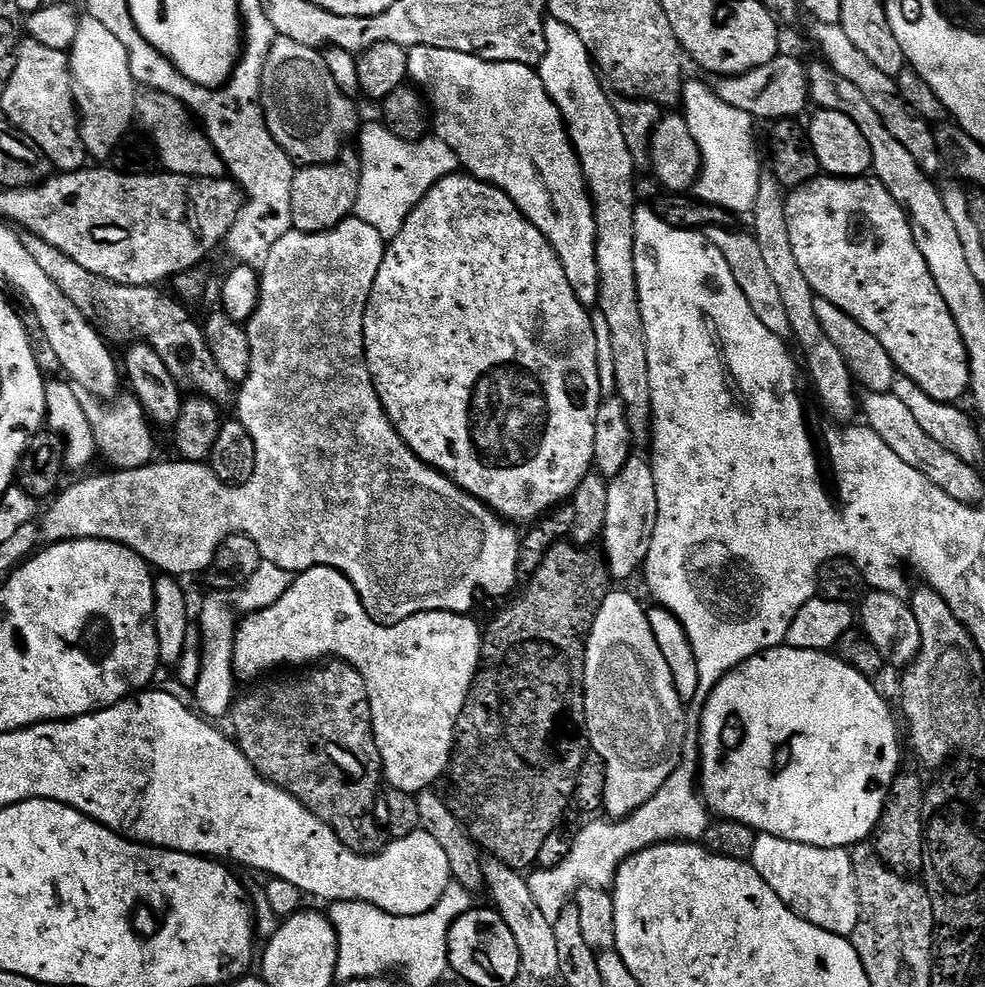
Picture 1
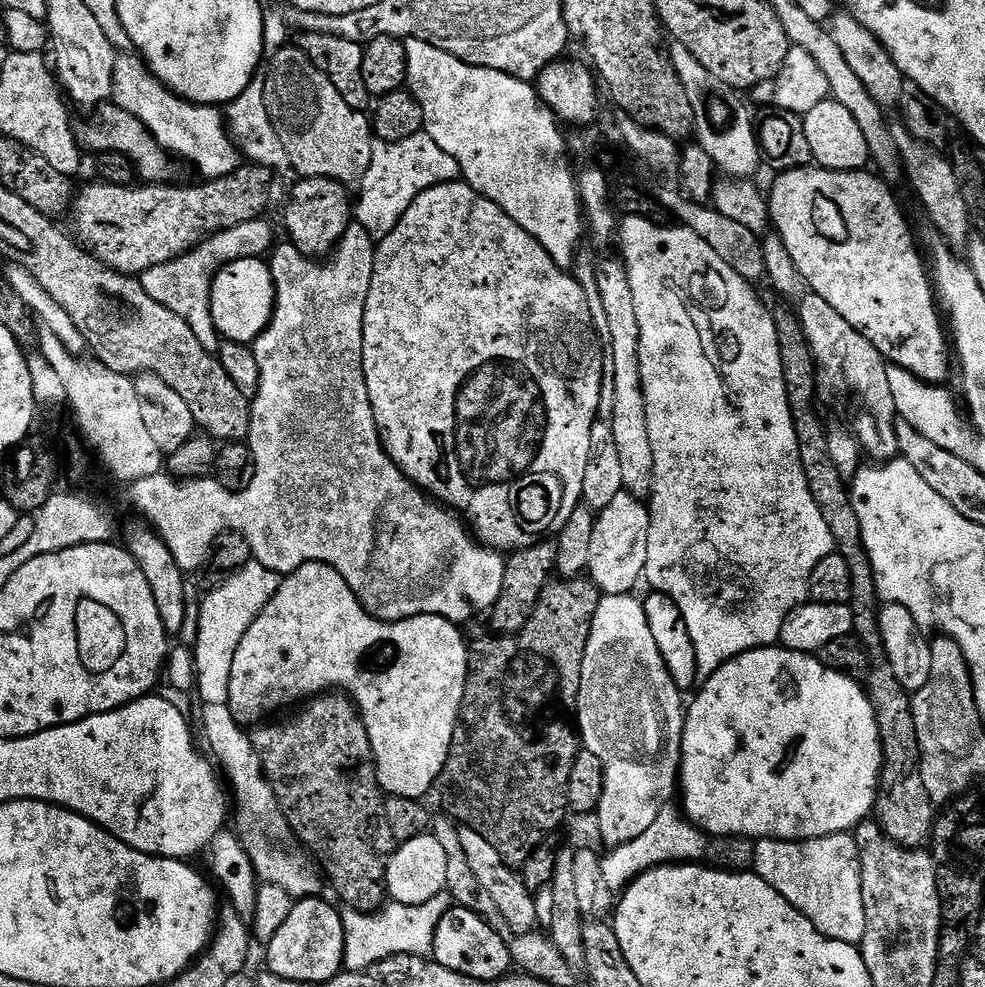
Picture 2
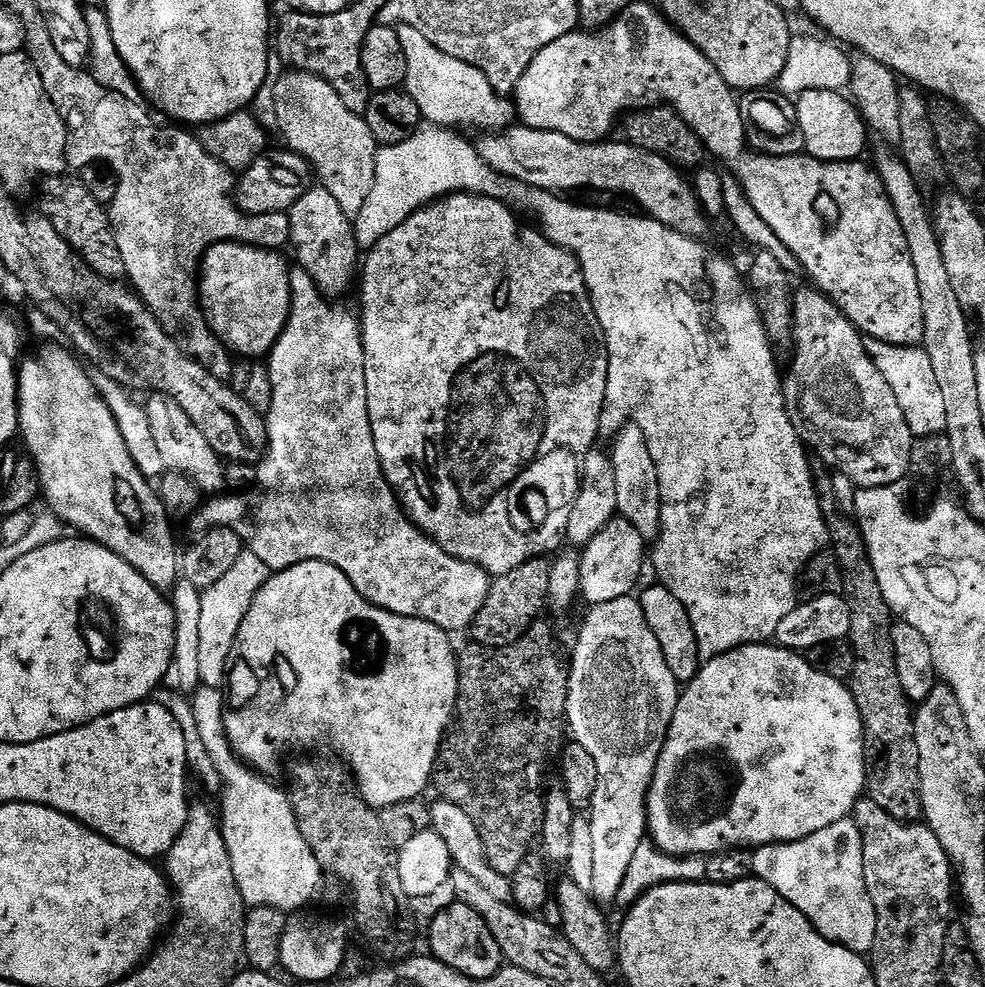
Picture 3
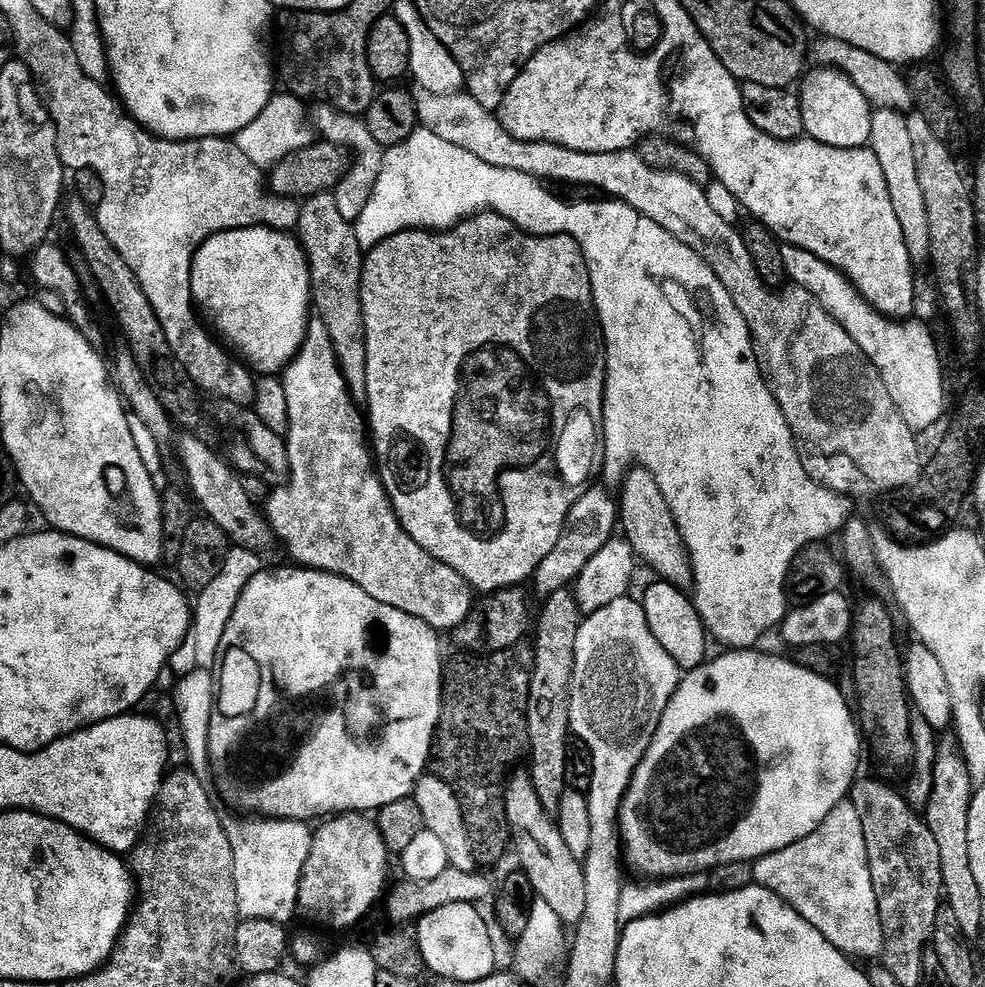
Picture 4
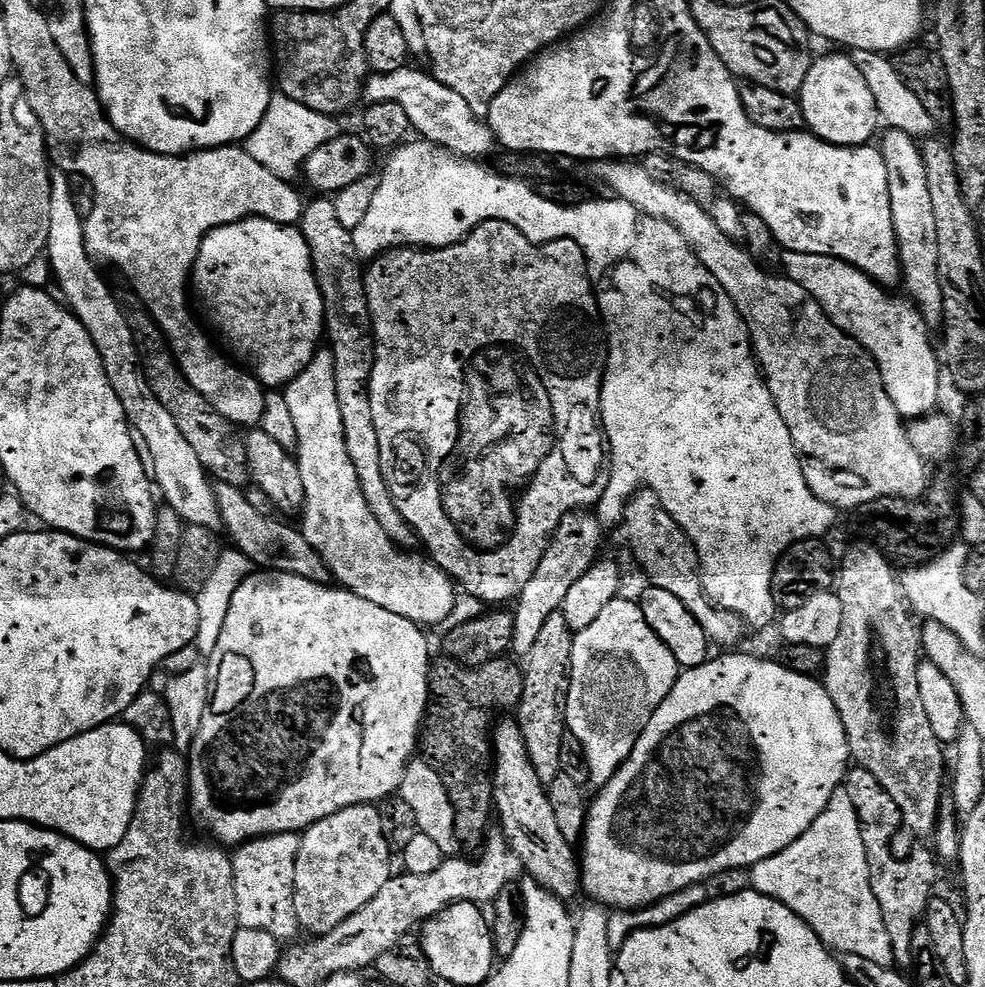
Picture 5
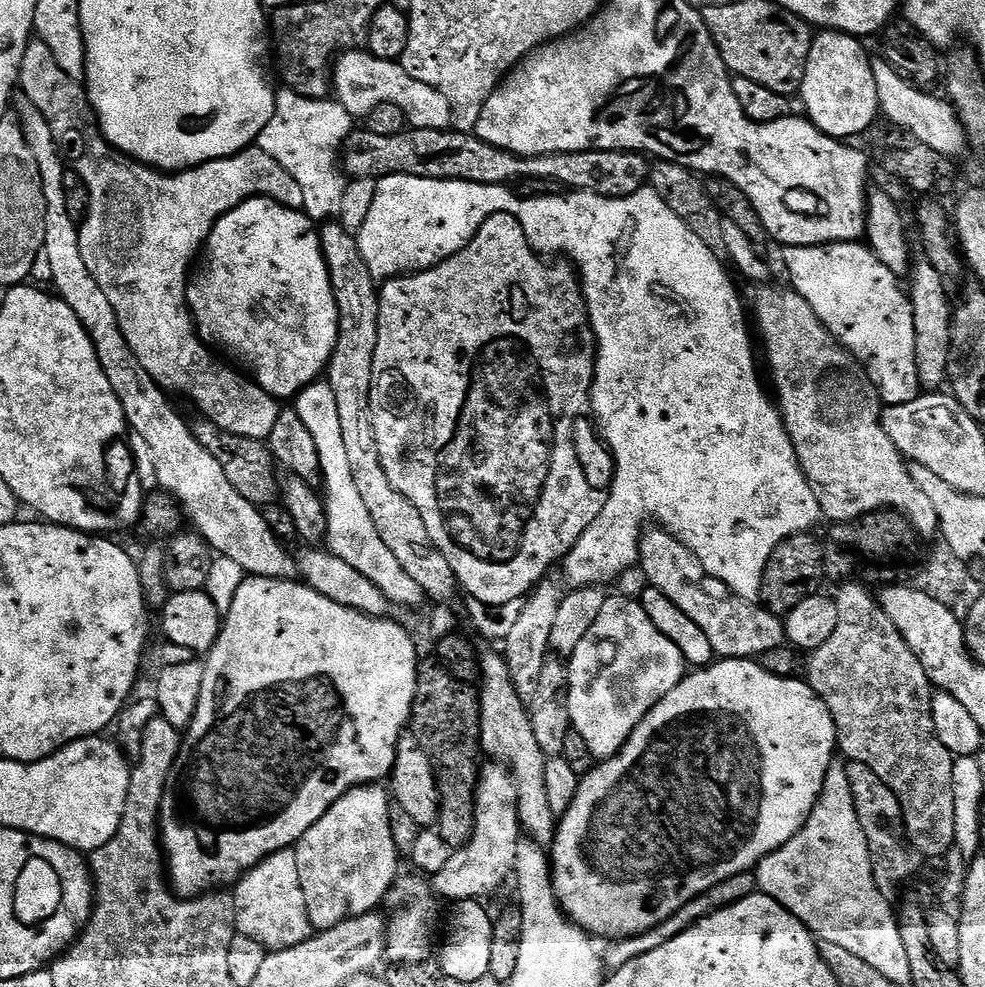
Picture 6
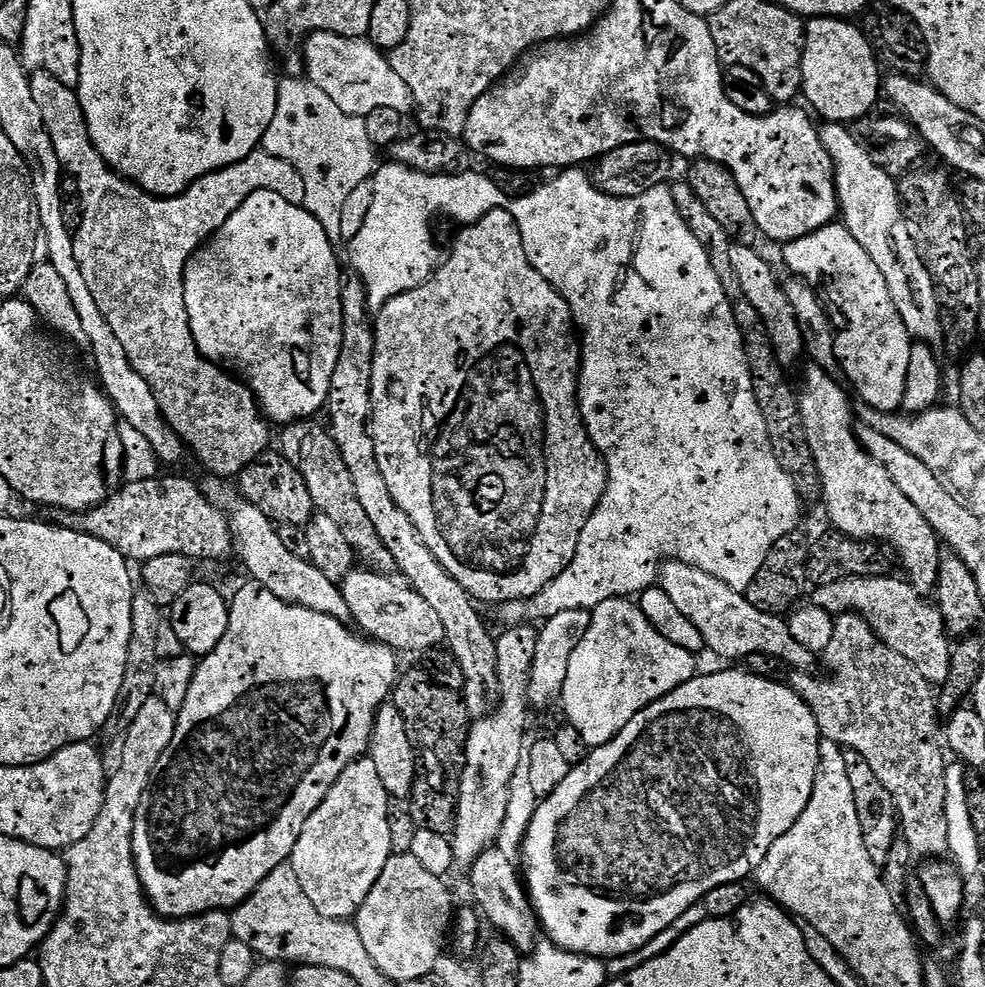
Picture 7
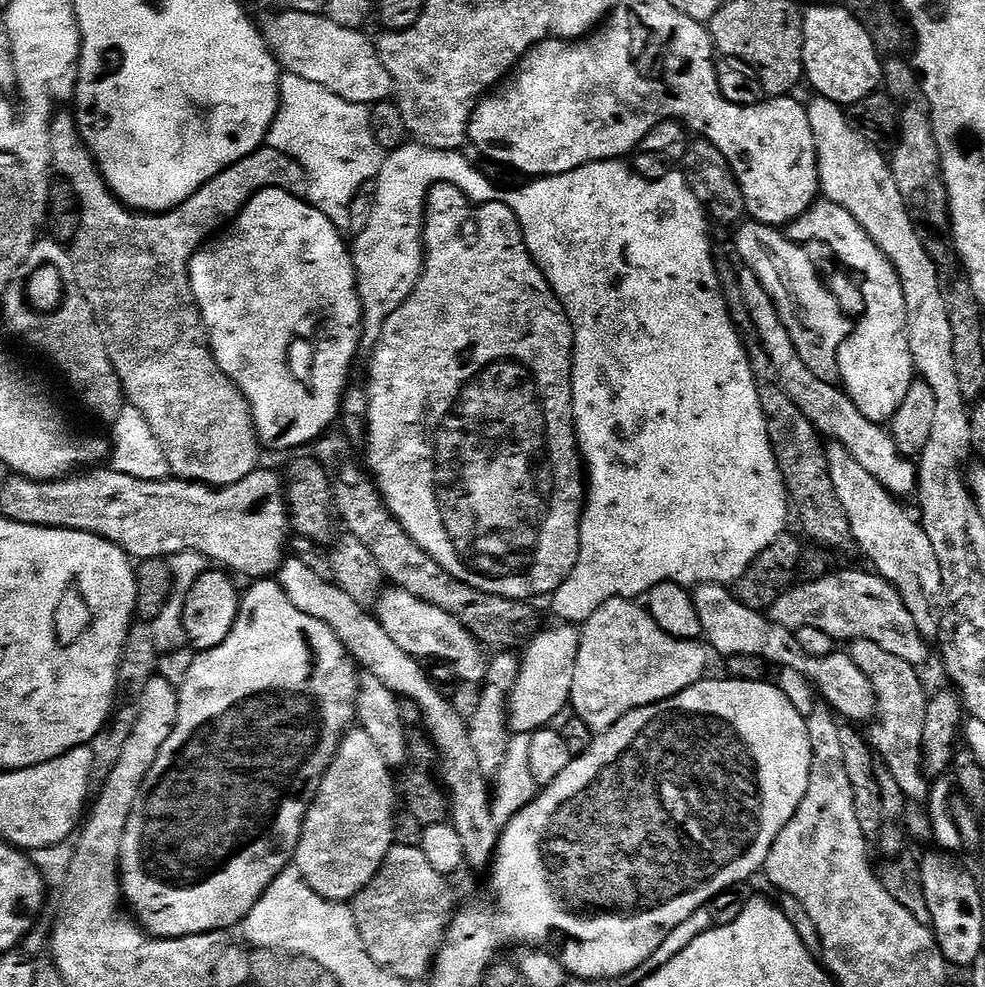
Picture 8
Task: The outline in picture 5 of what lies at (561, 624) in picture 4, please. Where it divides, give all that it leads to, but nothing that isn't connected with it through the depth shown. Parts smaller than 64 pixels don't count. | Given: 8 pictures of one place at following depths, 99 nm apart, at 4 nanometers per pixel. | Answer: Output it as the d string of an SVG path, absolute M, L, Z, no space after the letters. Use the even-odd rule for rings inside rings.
M563 611L550 614L534 642L534 650L526 658L524 689L518 705L518 723L524 734L526 748L538 770L538 778L547 786L562 775L564 751L562 742L568 732L566 706L572 681L572 655L576 637L566 622Z

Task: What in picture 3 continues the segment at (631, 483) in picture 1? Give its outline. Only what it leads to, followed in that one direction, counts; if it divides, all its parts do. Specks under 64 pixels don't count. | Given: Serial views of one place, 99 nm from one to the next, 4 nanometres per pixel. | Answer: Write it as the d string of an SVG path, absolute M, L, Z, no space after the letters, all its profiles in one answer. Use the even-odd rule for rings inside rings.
M623 518L610 521L590 543L583 545L580 561L581 597L585 601L588 599L589 605L595 606L614 602L623 596L632 596L637 591L636 583L644 572L644 547L644 536L630 522Z

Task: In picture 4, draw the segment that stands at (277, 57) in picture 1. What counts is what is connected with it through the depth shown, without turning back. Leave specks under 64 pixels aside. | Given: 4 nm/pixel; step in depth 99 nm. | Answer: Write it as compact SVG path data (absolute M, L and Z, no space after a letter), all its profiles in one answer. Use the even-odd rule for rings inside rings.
M327 102L317 103L316 109L311 109L310 124L317 133L320 132L325 141L337 146L343 146L349 153L356 155L356 161L347 165L345 174L334 189L334 195L338 202L338 211L342 218L355 221L366 210L366 202L370 202L370 194L374 194L374 186L378 182L378 174L382 174L382 162L384 161L385 149L374 142L374 134L370 134L367 123L359 116L347 116L339 112Z

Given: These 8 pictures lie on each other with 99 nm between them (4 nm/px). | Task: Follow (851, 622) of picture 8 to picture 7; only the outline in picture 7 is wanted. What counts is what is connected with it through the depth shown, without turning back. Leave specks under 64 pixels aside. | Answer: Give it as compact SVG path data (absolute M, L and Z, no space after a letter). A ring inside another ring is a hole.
M896 574L851 576L833 584L819 585L815 591L813 596L811 593L811 603L833 614L848 612L862 616L881 642L918 666L922 678L926 678L929 684L944 685L950 674L953 641L939 607L931 599L925 598L907 579Z

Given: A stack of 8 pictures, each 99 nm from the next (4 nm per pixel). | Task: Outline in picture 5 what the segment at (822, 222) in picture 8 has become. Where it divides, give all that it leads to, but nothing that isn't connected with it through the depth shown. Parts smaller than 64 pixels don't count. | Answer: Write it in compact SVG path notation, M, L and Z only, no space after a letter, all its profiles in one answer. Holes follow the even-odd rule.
M785 251L782 265L787 279L798 282L814 299L822 306L822 310L850 338L854 338L874 358L874 362L880 368L882 382L886 386L886 394L890 394L890 402L894 402L894 410L898 414L907 417L923 410L931 414L937 411L940 400L940 372L942 376L942 364L938 359L938 352L932 349L932 340L928 337L930 325L920 313L919 308L911 299L899 300L891 296L887 287L881 286L864 273L861 268L853 264L846 264L843 260L837 260L830 256L807 256L805 252Z

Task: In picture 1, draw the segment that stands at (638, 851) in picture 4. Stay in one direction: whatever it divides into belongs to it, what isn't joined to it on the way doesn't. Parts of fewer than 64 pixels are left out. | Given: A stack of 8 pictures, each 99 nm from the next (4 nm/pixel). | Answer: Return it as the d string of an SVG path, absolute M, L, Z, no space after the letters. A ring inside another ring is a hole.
M781 646L771 648L762 654L758 654L754 658L750 658L746 663L739 664L736 669L730 674L726 674L718 682L718 686L714 686L714 690L708 699L703 701L702 708L704 713L700 716L700 756L698 755L699 763L702 765L702 795L708 802L708 807L717 817L733 820L734 822L742 822L746 826L750 826L757 834L765 836L773 836L774 838L786 838L790 842L798 842L806 846L818 846L819 848L846 848L851 849L852 844L860 844L868 835L877 831L880 815L884 813L884 809L890 803L892 795L892 784L897 776L901 775L902 767L900 768L900 732L902 736L902 728L896 725L896 716L892 713L890 705L884 701L884 696L875 688L873 681L869 677L863 676L858 670L851 668L846 661L840 659L839 655L829 654L828 652L815 652L814 650L802 650L801 648L790 648Z

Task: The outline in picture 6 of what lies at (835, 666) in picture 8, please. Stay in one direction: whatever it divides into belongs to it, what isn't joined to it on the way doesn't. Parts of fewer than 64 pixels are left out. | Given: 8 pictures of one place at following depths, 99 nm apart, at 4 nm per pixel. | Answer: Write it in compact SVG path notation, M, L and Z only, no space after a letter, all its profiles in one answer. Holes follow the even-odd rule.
M659 526L645 527L640 533L639 571L644 571L647 583L658 589L682 614L687 614L710 638L710 646L717 657L729 660L758 658L763 652L783 648L786 644L784 620L777 613L741 596L719 596L706 579L702 562L678 538Z

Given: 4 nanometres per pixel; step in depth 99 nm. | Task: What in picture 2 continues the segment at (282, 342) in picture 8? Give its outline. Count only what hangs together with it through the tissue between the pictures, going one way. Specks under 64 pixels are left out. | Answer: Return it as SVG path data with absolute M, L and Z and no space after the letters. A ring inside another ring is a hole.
M242 258L227 264L212 283L210 310L214 314L214 326L224 340L233 340L249 346L255 345L256 339L270 326L272 315L276 310L276 282L272 277L269 261L264 258Z

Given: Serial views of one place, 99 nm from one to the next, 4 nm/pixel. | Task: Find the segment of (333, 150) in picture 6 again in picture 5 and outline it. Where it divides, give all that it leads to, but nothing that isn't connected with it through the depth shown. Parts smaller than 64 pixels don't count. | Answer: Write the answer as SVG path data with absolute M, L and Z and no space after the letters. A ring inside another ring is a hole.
M283 94L273 95L270 106L254 134L250 134L246 147L250 158L262 162L266 170L270 170L278 178L289 182L301 175L304 163L318 146L326 146L334 137L341 135L333 117L322 114L318 110L310 110L310 106L302 106L302 102L294 102L294 98Z

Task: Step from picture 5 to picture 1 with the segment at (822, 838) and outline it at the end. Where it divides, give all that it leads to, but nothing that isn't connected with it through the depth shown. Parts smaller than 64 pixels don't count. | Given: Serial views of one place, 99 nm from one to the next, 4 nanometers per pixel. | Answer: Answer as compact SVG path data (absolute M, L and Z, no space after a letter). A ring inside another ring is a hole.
M757 835L754 842L754 854L750 861L756 873L763 878L770 890L786 902L790 910L794 910L806 922L826 930L830 934L851 937L860 921L860 890L858 887L858 864L852 861L853 853L846 848L819 848L806 846L798 842L790 842L786 838Z

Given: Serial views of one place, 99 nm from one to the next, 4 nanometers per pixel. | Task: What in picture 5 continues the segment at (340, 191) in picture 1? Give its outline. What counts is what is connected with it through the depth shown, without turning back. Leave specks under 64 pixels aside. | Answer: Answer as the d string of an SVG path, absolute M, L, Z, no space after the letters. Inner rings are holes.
M309 199L305 203L304 216L300 219L298 227L312 251L312 268L316 272L316 281L324 299L326 340L332 343L330 351L334 358L334 382L338 394L338 410L342 413L342 430L346 438L346 450L350 454L350 462L354 462L354 470L358 470L358 482L362 486L362 494L366 498L366 504L370 506L370 512L374 514L374 518L378 518L378 524L382 526L382 530L386 530L386 534L394 541L397 548L412 550L417 547L418 537L415 530L406 522L406 518L402 518L398 506L394 506L394 498L386 486L386 478L382 474L382 462L380 461L378 430L374 426L374 410L370 410L370 390L368 387L372 377L374 337L368 314L368 299L364 293L364 273L366 268L361 261L358 250L354 246L352 230L342 226L341 219L338 218L334 199L312 199L316 200Z

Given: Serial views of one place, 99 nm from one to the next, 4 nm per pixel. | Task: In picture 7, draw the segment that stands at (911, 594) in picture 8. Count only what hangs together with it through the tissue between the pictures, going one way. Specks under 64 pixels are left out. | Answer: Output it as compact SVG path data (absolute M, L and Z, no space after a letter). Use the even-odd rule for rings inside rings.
M812 366L804 385L798 388L802 426L818 466L820 491L822 500L828 503L831 527L856 540L879 542L891 548L902 568L904 564L903 575L908 583L921 594L935 593L936 585L940 583L942 541L930 522L926 522L922 510L894 486L894 478L890 478L886 466L872 458L860 444L857 429L852 429L854 408L852 412L849 389L843 383L840 385L836 378L823 368Z

